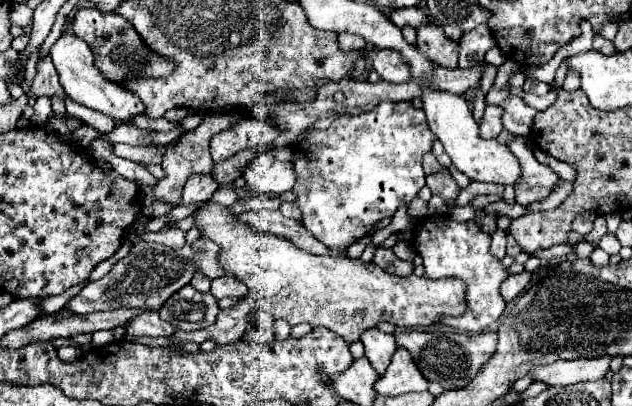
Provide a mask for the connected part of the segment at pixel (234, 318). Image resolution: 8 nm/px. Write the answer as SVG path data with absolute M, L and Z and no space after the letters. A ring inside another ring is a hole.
M204 202L194 218L202 236L214 240L222 248L218 260L226 272L244 282L250 292L238 300L238 306L222 310L212 328L196 332L178 330L172 336L174 340L196 344L202 344L206 338L214 338L218 344L236 342L250 328L246 314L252 310L266 310L276 320L286 320L290 326L308 322L314 328L328 328L342 336L348 344L360 340L362 332L374 328L378 322L390 322L400 328L416 328L432 326L444 316L460 316L466 312L466 298L460 298L466 296L466 284L462 284L462 280L430 280L416 274L402 278L384 272L372 262L314 256L296 248L290 240L274 234L260 234L250 226L240 224L226 206L212 202Z

